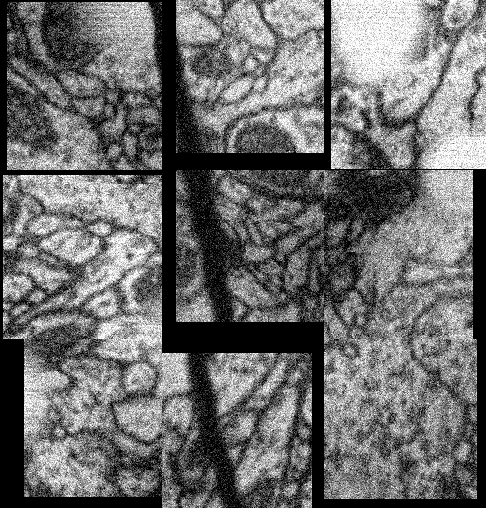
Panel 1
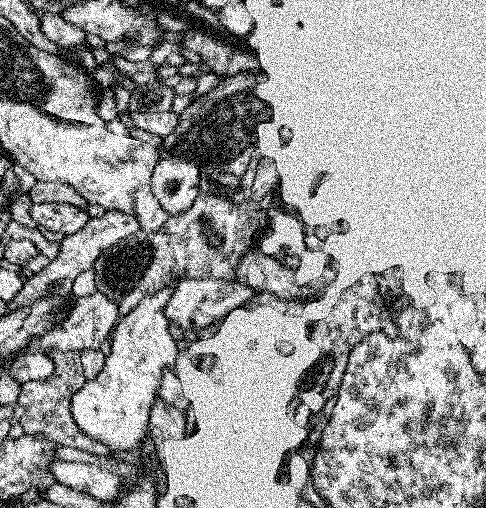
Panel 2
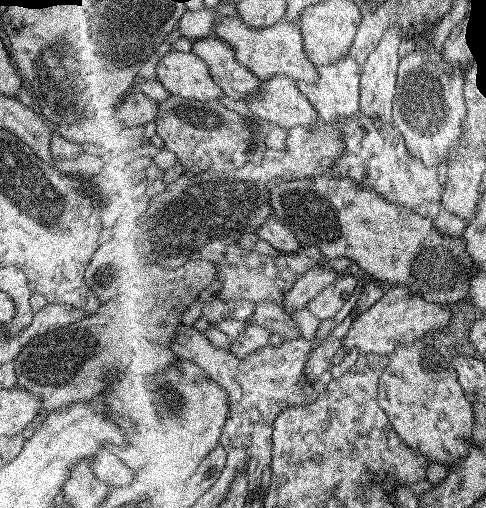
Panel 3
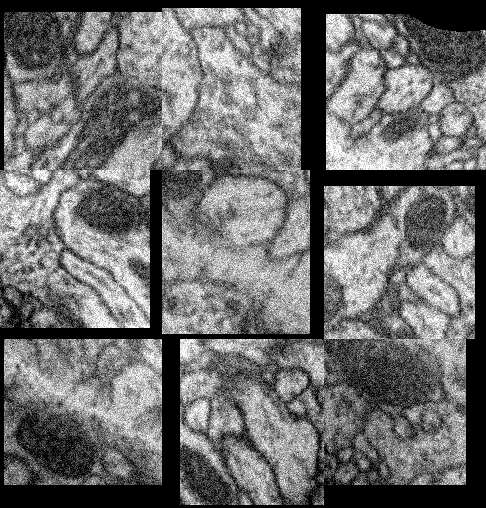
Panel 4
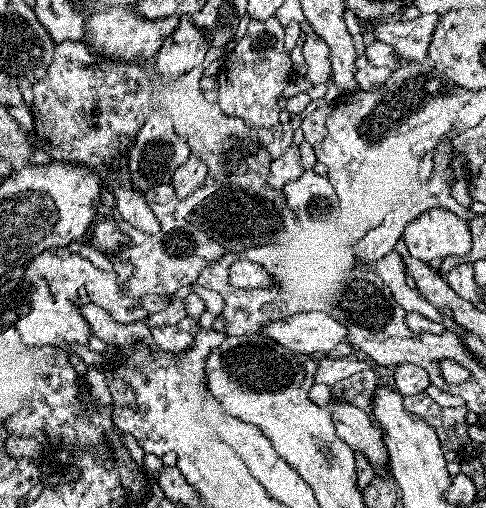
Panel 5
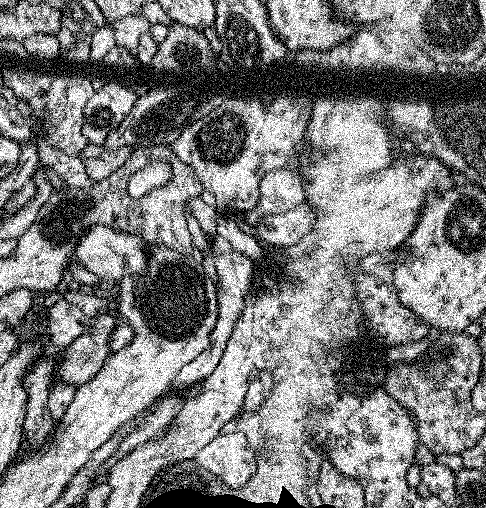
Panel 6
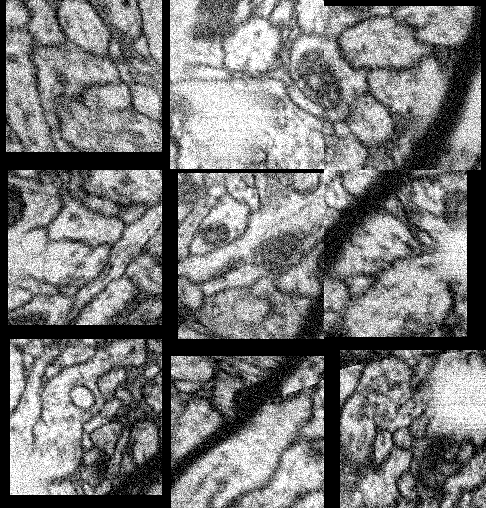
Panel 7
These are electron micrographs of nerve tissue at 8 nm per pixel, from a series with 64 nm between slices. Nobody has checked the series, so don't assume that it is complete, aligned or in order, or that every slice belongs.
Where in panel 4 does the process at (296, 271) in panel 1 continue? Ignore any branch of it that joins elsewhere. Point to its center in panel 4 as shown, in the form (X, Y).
(23, 186)

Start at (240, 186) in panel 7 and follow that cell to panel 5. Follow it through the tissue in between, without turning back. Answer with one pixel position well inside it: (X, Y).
(288, 168)

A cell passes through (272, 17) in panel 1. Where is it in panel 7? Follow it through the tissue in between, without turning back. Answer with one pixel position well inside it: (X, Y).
(413, 94)

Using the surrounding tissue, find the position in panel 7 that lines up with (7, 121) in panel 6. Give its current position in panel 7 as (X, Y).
(101, 231)

